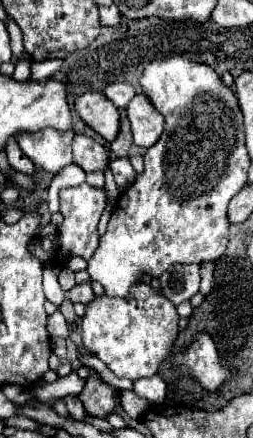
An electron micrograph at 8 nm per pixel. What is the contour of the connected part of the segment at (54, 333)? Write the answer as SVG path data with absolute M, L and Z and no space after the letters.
M60 311L48 317L47 330L51 337L66 338L69 334L67 322Z

